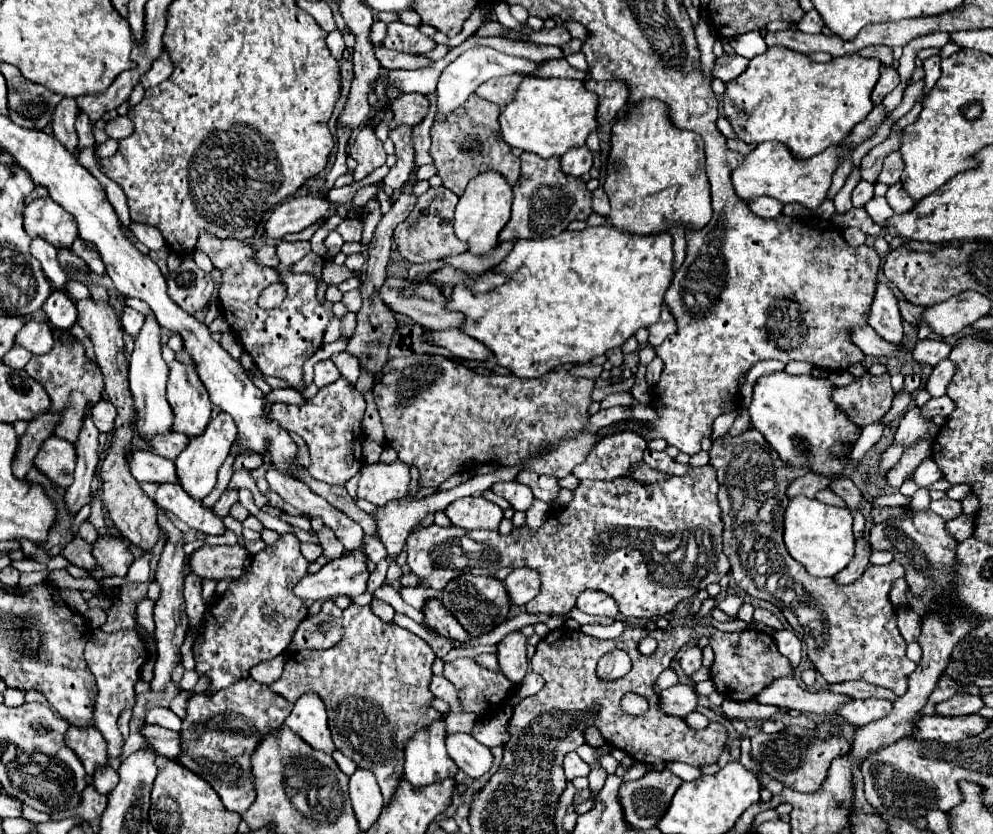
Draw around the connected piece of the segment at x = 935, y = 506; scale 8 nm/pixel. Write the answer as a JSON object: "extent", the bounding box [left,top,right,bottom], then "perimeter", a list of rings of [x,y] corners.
{"extent":[929,497,963,521],"perimeter":[[[947,497],[941,499],[941,501],[931,501],[929,509],[933,513],[937,513],[945,521],[951,521],[951,519],[955,519],[955,517],[959,517],[963,513],[961,503],[959,501],[953,501],[953,499],[947,499]]]}

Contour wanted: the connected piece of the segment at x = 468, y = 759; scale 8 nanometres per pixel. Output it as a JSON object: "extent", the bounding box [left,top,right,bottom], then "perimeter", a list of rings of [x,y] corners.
{"extent":[447,733,493,779],"perimeter":[[[467,733],[447,737],[447,753],[457,763],[457,767],[473,779],[487,773],[493,765],[491,751]]]}

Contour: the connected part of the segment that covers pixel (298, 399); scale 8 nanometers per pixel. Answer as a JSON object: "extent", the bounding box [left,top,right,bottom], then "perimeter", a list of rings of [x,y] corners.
{"extent":[265,388,307,405],"perimeter":[[[292,388],[273,389],[265,395],[267,402],[282,402],[286,404],[302,405],[307,401],[300,393]]]}

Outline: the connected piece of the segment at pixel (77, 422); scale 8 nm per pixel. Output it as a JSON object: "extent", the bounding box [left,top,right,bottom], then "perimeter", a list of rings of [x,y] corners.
{"extent":[25,337,103,445],"perimeter":[[[73,337],[67,343],[57,339],[53,349],[47,355],[33,355],[31,361],[25,365],[25,371],[29,377],[39,381],[47,391],[47,395],[51,399],[51,407],[46,413],[55,411],[59,413],[59,423],[57,423],[53,435],[75,445],[89,405],[93,407],[101,399],[101,391],[103,391],[101,371],[97,369],[97,365],[91,359],[85,357],[85,347]]]}

